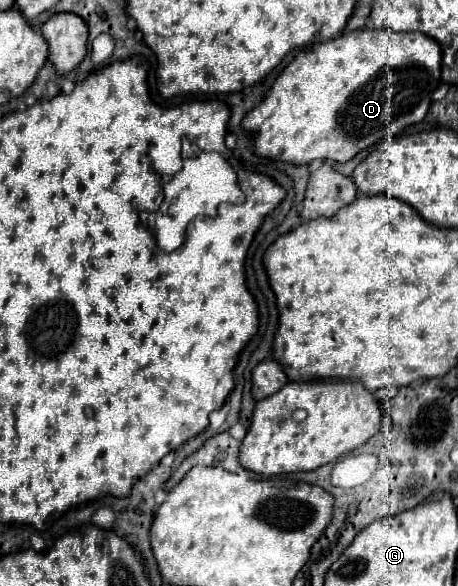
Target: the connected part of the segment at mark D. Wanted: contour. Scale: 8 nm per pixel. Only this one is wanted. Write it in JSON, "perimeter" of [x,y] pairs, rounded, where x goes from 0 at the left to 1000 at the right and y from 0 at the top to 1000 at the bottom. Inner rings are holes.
{"perimeter":[[[784,49],[644,94],[644,101],[600,135],[587,162],[535,196],[526,217],[552,224],[552,261],[566,268],[640,282],[675,282],[688,271],[753,278],[832,237],[862,237],[858,230],[915,210],[932,196],[941,162],[959,145],[963,84],[945,67],[910,53],[858,56],[841,49]]]}

